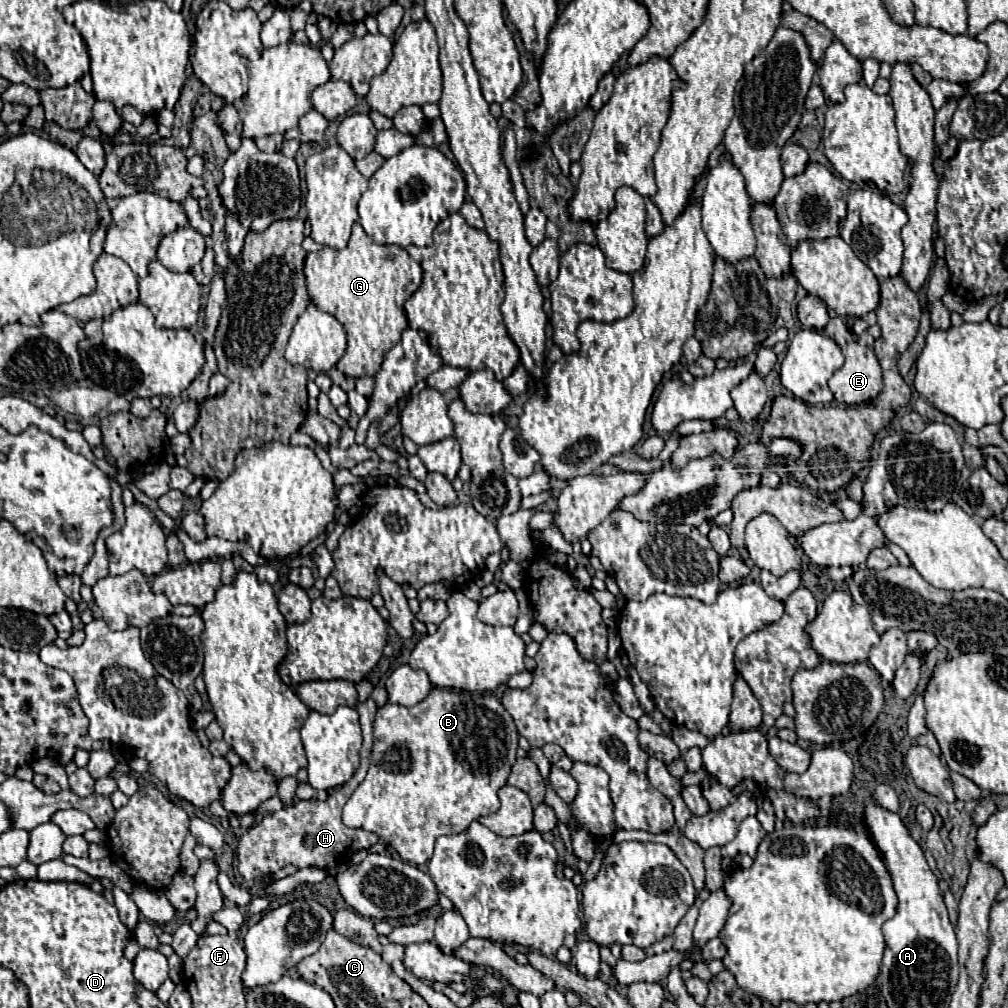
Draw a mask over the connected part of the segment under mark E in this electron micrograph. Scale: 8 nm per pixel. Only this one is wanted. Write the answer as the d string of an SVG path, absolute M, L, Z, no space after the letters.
M848 342L842 348L842 354L844 354L846 362L838 372L834 372L834 376L828 382L830 390L834 392L836 402L852 406L852 404L866 404L870 400L874 400L882 390L882 372L880 372L876 354L868 346L862 346L858 342Z

